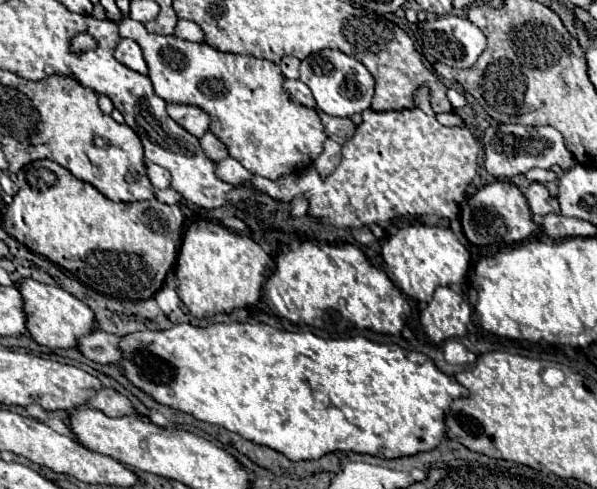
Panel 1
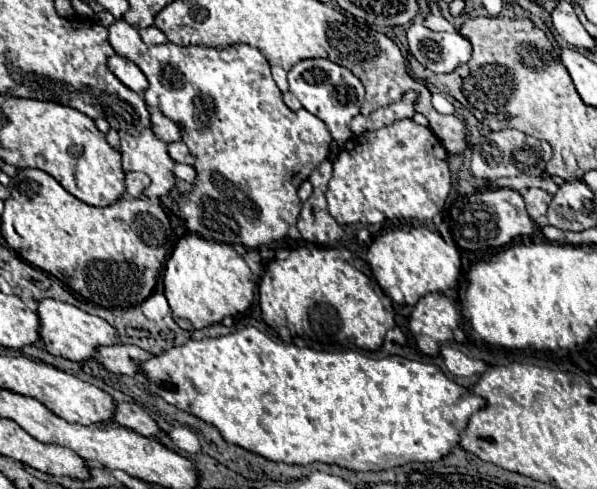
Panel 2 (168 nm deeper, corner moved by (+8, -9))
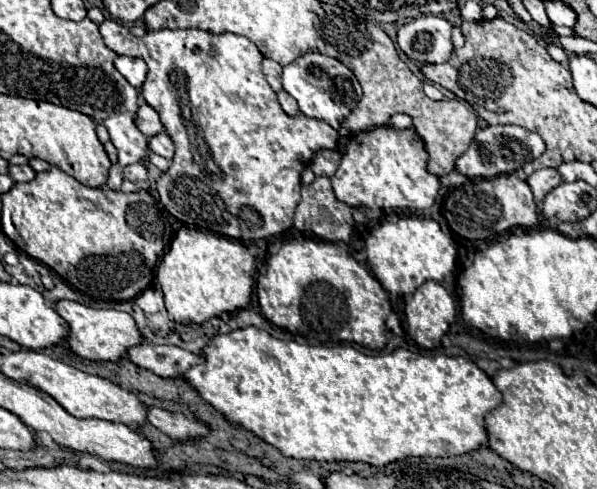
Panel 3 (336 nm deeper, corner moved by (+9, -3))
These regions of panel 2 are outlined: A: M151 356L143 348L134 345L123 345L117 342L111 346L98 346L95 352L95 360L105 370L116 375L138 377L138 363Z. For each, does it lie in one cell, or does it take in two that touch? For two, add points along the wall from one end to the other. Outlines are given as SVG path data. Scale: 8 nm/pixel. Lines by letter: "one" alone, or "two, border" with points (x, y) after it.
A: one

